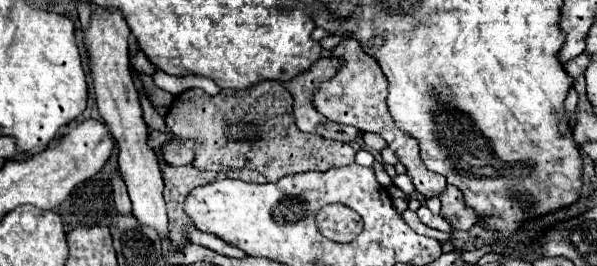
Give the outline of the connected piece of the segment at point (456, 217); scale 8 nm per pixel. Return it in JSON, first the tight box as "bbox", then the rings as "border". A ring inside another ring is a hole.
{"bbox":[440,185,482,231],"border":[[[448,185],[440,193],[440,201],[442,201],[442,215],[448,217],[458,229],[468,231],[472,225],[476,225],[482,219],[482,217],[478,217],[478,213],[474,213],[474,209],[470,209],[464,203],[462,191],[454,185]]]}

